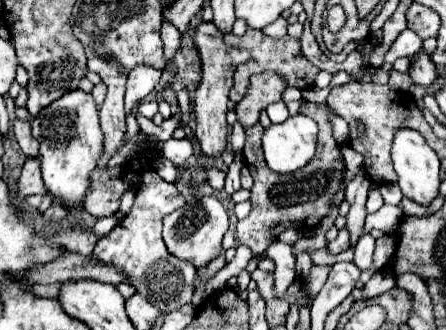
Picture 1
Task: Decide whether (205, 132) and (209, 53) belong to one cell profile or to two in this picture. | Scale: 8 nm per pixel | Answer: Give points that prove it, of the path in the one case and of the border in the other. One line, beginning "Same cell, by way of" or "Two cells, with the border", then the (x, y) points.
Same cell, by way of (203, 114)

